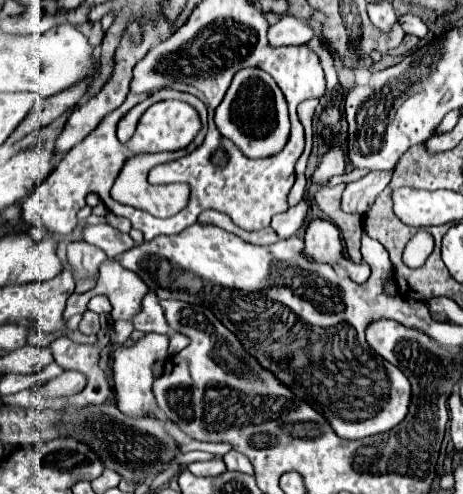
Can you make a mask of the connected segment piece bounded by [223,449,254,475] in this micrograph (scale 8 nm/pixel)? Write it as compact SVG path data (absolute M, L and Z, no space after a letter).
M233 449L223 456L223 460L226 462L227 470L240 470L246 474L254 474L253 466L248 458Z

